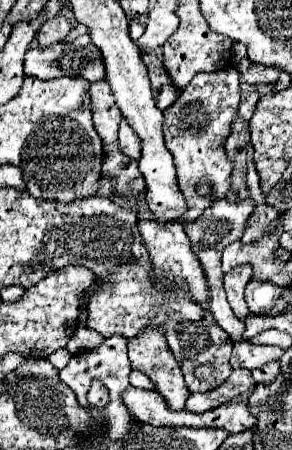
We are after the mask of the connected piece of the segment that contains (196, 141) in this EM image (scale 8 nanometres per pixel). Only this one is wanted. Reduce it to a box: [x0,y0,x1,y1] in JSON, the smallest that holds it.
[163,66,239,224]

